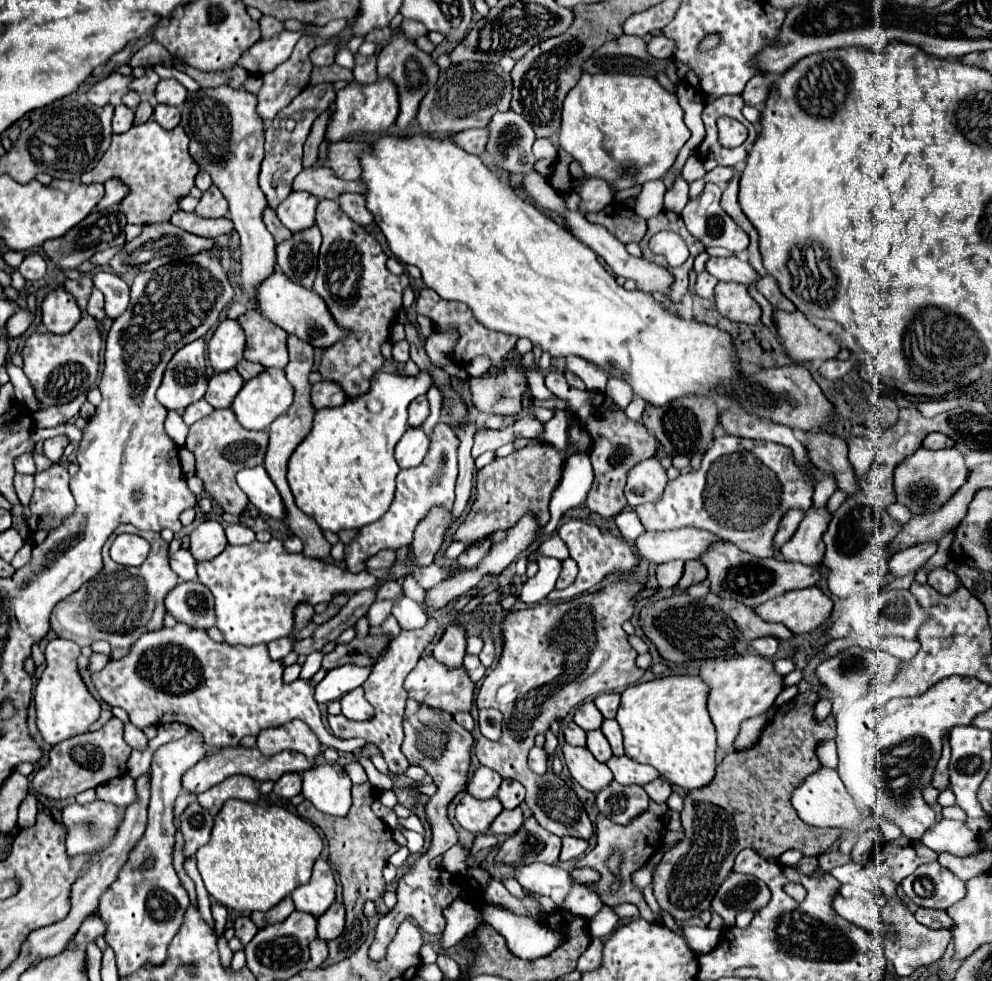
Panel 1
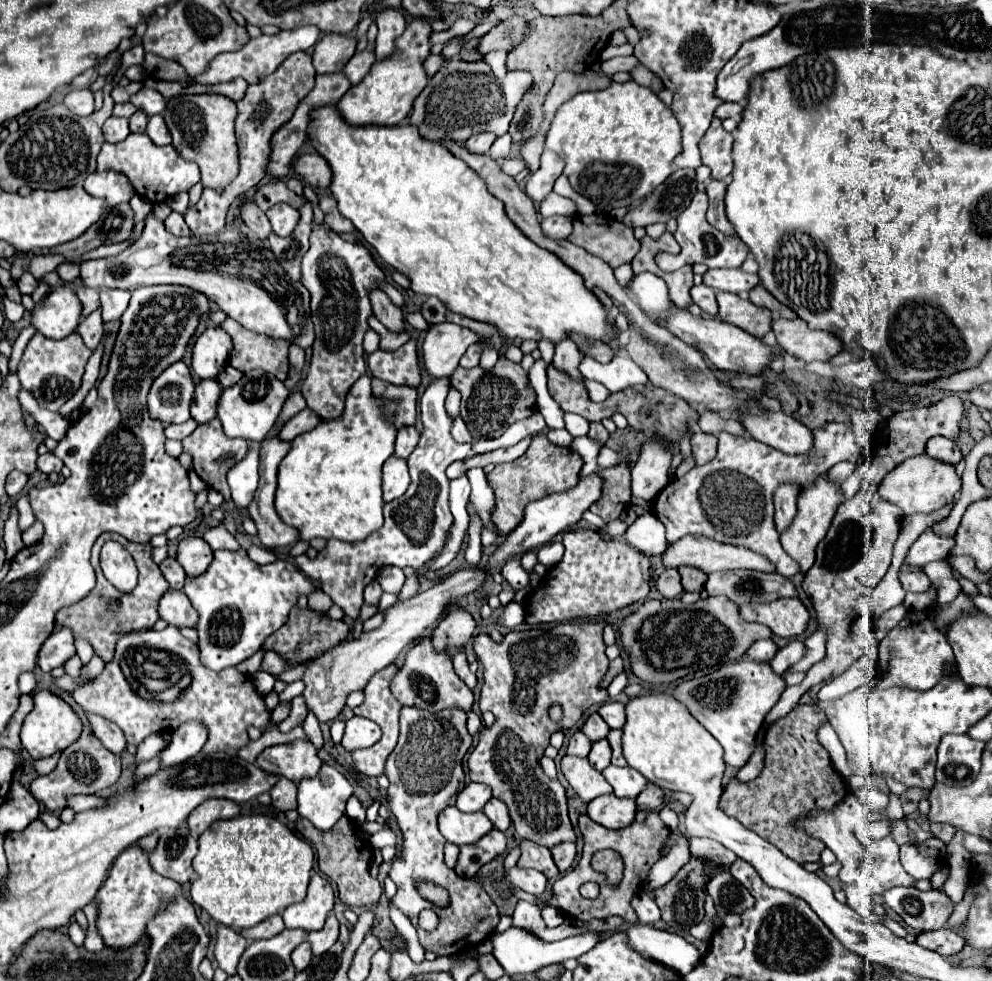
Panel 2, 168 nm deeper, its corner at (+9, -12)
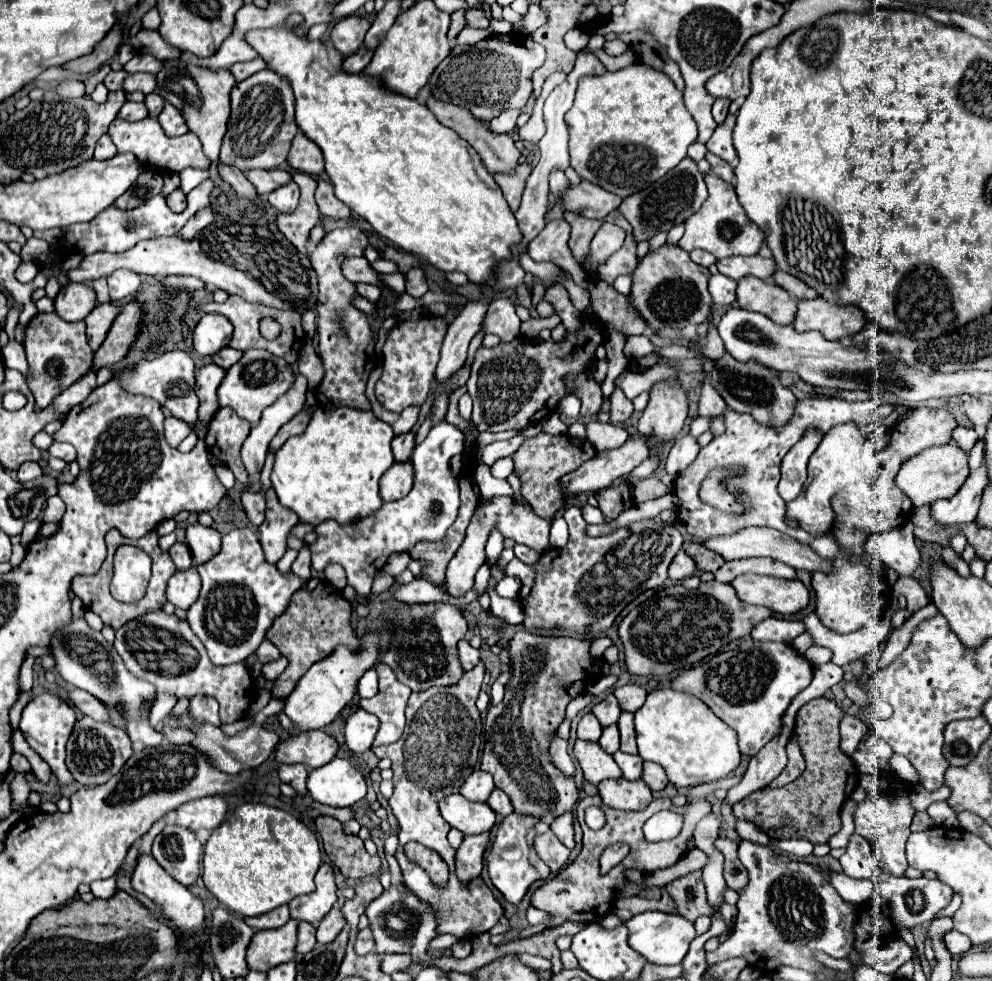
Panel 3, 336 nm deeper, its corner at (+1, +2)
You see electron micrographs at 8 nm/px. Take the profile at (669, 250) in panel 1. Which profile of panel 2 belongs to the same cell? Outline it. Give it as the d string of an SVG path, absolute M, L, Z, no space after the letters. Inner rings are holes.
M696 192L692 198L692 204L678 216L678 230L674 232L674 238L678 240L682 252L680 254L668 254L658 252L656 262L658 268L664 272L674 272L686 264L706 264L708 268L738 268L746 260L746 246L738 238L728 238L722 232L718 232L714 226L706 222L706 210L708 210L708 196L706 192Z

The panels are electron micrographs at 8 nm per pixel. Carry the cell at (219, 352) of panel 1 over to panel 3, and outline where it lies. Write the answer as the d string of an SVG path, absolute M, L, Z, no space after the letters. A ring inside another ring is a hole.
M204 314L194 328L194 350L202 356L212 356L220 348L228 346L232 336L232 324L222 314Z

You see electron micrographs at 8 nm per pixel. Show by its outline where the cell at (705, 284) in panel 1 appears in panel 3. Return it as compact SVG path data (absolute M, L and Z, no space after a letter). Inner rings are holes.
M714 274L708 282L708 292L712 294L714 298L714 304L720 304L720 306L728 306L736 300L736 286L738 282L724 276L724 274Z

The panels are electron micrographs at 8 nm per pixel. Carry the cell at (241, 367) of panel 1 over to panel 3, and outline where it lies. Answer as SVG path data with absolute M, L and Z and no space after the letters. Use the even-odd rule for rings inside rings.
M226 346L226 348L218 350L218 352L212 356L212 362L218 364L220 368L228 370L228 368L230 368L232 364L236 364L240 358L242 358L242 352L240 352L240 350L234 350L234 348Z

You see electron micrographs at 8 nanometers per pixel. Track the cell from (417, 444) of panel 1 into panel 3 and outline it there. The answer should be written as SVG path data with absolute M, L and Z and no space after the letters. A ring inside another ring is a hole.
M412 462L394 464L392 468L388 468L388 472L384 472L380 480L382 502L394 502L394 500L404 498L412 488L412 476L414 476Z

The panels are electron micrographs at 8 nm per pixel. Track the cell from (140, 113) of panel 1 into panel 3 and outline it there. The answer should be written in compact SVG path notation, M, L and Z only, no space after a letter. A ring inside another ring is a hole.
M152 92L152 94L148 94L148 96L146 96L144 104L146 104L146 108L150 110L150 116L152 116L152 118L156 118L156 116L162 112L162 108L164 108L164 104L166 104L166 102L164 102L164 98L162 98L160 94L154 94L154 92Z

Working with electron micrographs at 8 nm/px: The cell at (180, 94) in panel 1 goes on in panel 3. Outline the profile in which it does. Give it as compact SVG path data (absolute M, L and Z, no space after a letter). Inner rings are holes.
M144 72L128 74L126 80L124 80L124 84L122 84L124 92L140 90L144 94L150 94L150 92L154 92L154 88L156 88L156 76L154 74L144 74Z

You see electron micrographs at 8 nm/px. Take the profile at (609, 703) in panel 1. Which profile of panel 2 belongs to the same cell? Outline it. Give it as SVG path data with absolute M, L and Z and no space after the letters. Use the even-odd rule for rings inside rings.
M608 700L604 702L600 708L598 708L598 714L602 716L602 720L610 726L610 728L622 728L624 726L624 704L620 702L614 702L614 700Z

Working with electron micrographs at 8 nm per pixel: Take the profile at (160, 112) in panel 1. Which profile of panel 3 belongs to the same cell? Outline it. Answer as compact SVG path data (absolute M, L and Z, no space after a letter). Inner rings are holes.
M166 102L164 110L158 116L160 126L164 128L164 132L168 136L182 136L188 132L188 124L184 120L184 116L178 112L178 108L174 108L170 102Z

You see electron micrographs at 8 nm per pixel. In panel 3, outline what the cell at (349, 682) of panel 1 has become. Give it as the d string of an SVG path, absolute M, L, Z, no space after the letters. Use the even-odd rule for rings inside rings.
M370 668L360 678L358 694L360 694L360 698L372 698L376 692L378 692L378 674L376 674L376 668Z

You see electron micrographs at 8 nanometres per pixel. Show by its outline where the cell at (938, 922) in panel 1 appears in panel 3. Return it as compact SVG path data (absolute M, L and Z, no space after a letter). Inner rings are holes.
M956 930L948 932L948 934L944 936L944 942L946 942L946 948L950 950L950 954L954 954L954 956L964 954L964 952L968 952L968 950L972 948L970 940L968 940L966 936L962 936L960 932L956 932Z

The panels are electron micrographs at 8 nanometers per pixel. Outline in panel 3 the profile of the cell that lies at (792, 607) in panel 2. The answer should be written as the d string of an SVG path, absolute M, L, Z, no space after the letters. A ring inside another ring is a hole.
M742 574L730 582L736 596L746 604L766 606L778 614L796 614L808 604L808 590L800 580Z

